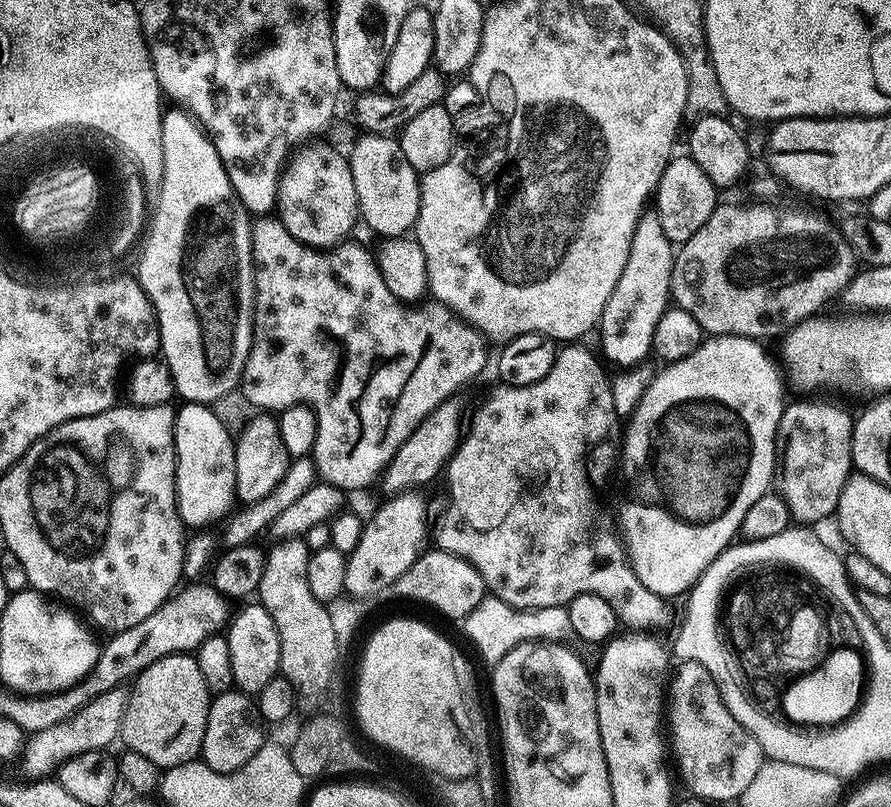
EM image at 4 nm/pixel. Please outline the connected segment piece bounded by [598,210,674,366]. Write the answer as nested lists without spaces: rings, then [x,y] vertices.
[[[645,210],[630,242],[630,258],[626,258],[626,270],[622,270],[622,278],[618,278],[618,286],[614,286],[614,294],[610,294],[600,315],[598,333],[606,360],[608,358],[618,364],[628,364],[624,366],[634,366],[644,355],[647,357],[651,353],[654,326],[670,307],[673,259],[674,245],[662,231],[658,214],[655,210]]]

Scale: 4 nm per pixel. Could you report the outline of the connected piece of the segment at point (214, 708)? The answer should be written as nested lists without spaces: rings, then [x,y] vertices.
[[[239,690],[218,692],[211,697],[206,718],[206,734],[200,747],[204,763],[215,772],[237,772],[266,743],[266,724],[260,718],[257,701]]]

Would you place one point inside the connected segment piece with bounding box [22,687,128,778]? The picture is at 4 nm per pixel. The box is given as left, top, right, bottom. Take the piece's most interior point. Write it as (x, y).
(94, 728)

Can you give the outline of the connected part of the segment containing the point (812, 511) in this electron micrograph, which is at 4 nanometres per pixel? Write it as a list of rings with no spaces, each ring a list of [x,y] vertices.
[[[812,398],[800,400],[798,404],[789,403],[780,419],[778,475],[774,488],[785,500],[791,519],[797,525],[815,526],[835,513],[842,486],[846,486],[849,476],[853,475],[854,416],[844,408],[818,404]]]

